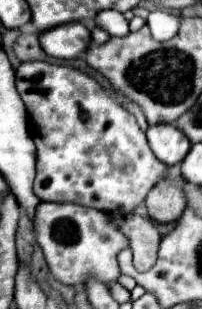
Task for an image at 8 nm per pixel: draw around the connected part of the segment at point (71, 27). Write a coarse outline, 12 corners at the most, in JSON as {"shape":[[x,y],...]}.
{"shape":[[78,21],[42,31],[42,49],[50,57],[76,59],[92,41]]}

